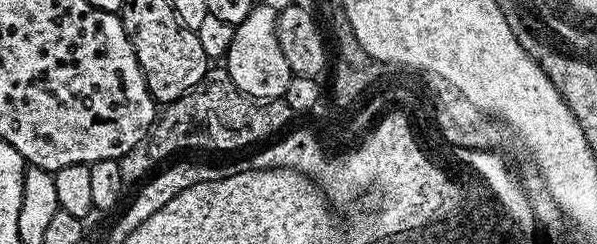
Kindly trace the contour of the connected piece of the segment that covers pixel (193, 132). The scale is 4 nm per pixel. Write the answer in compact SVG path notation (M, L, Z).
M211 67L194 89L160 110L147 137L149 157L165 163L170 160L168 157L172 153L181 153L184 149L241 149L244 145L256 146L261 143L256 141L280 134L286 128L284 125L294 117L285 100L259 101L256 97L248 97L239 91L239 87L235 87L228 69Z

